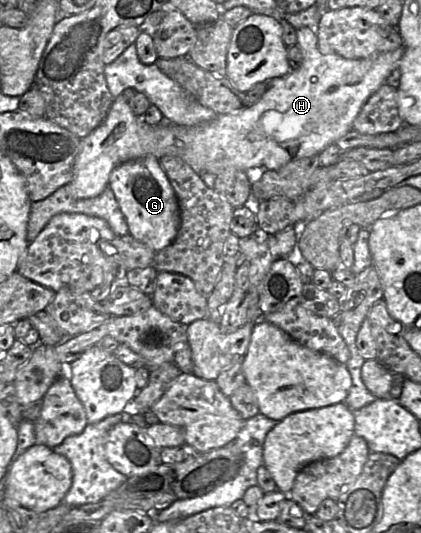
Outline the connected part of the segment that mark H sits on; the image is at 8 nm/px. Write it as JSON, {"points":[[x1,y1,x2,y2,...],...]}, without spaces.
{"points":[[309,27,299,28,297,29,296,35,296,45,298,45,302,52,302,62,300,66,296,70,290,70,290,72,283,77,273,78,270,81,268,81,268,88,261,97,261,99,253,106,248,107,247,109,243,110,238,114,217,115,214,120,195,126,179,126,173,124,168,120,164,120,164,117,159,124,150,125,144,122,140,116,137,116,133,113,128,103,124,100,122,94,115,97,103,122,90,134,88,134,86,137,80,140,79,151,74,163,73,178,68,183,70,185,71,195,76,199,87,199,98,196,108,186,110,173,115,167,119,166,124,162,140,159,146,156,154,156,158,160,165,156,178,157,181,160,183,160,188,166,190,166,190,168,198,175,200,173,210,173,214,176,217,176,225,170,236,170,246,172,249,169,278,169,291,161,318,155,326,147,335,144,339,139,341,139,348,132,353,130,353,122,359,114,359,112,361,111,363,105,366,103,366,101,372,94,374,94,382,85,386,83,386,79,391,74,391,72,394,69,398,68,399,62,404,54,404,47,401,46,389,52,376,53,367,58,346,59,334,53,322,54,319,51,318,37,315,33,315,29,311,29]]}

